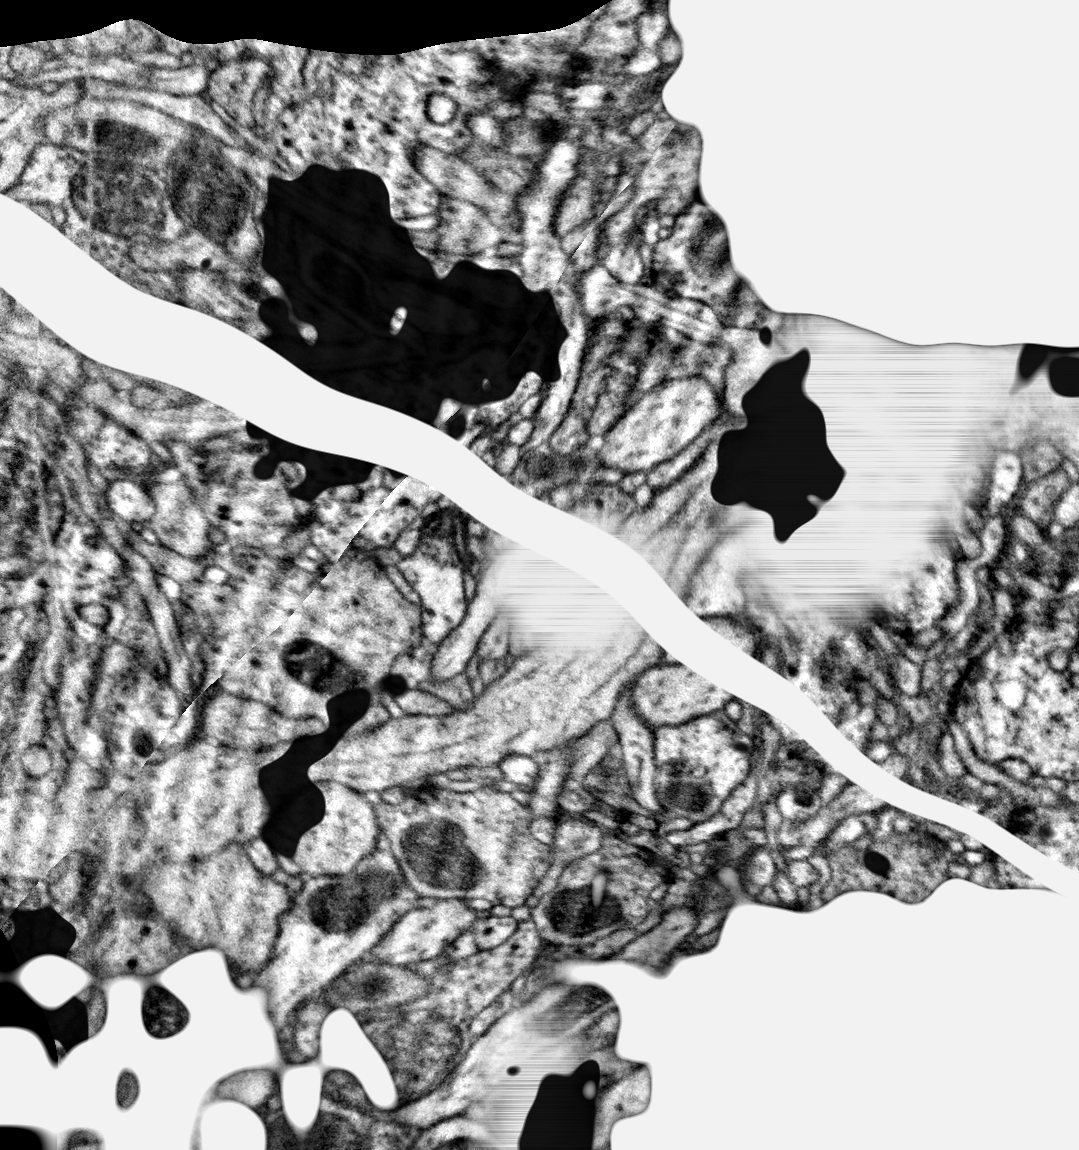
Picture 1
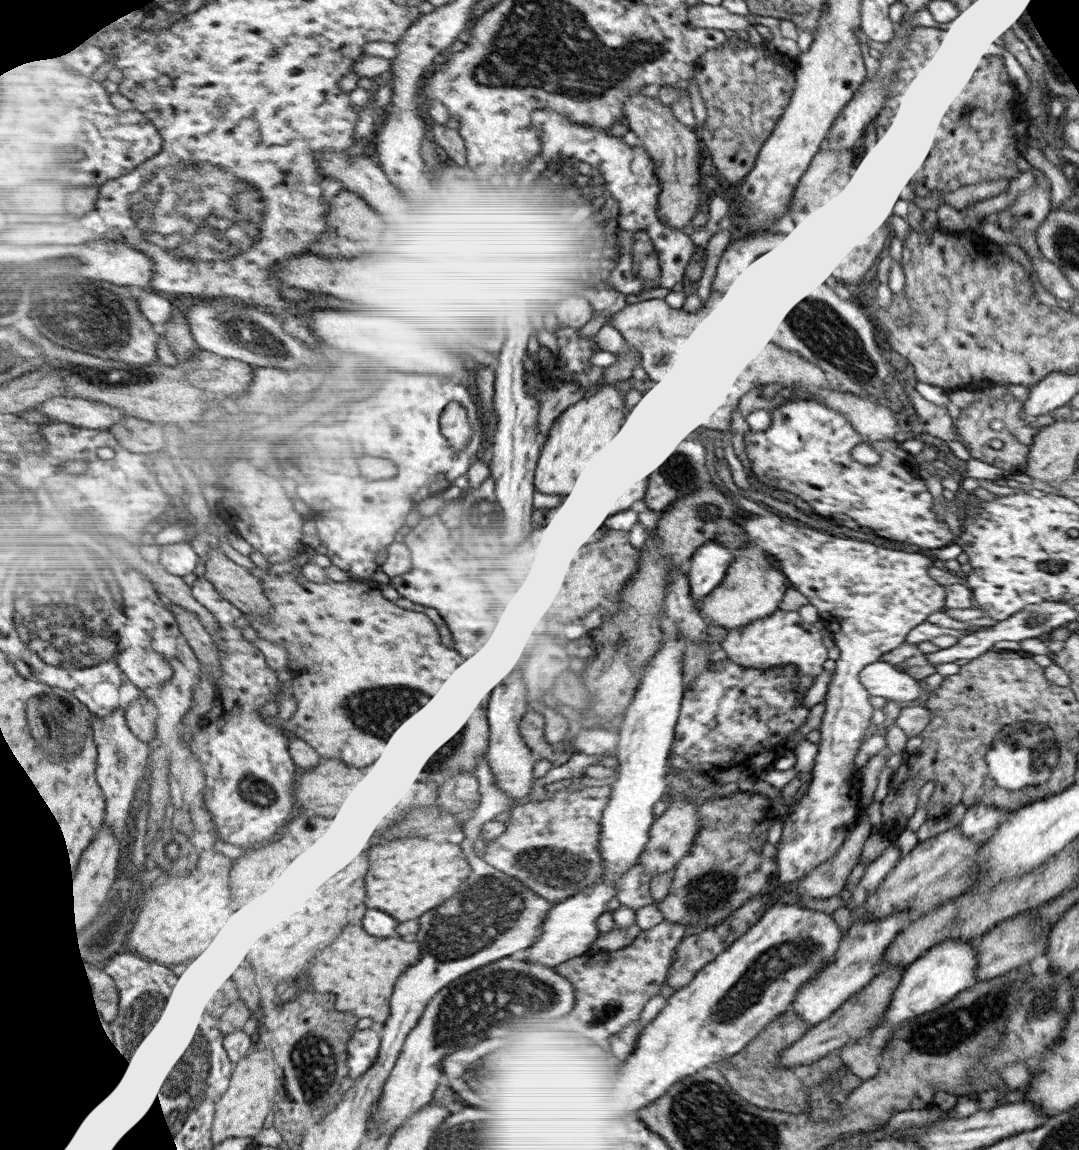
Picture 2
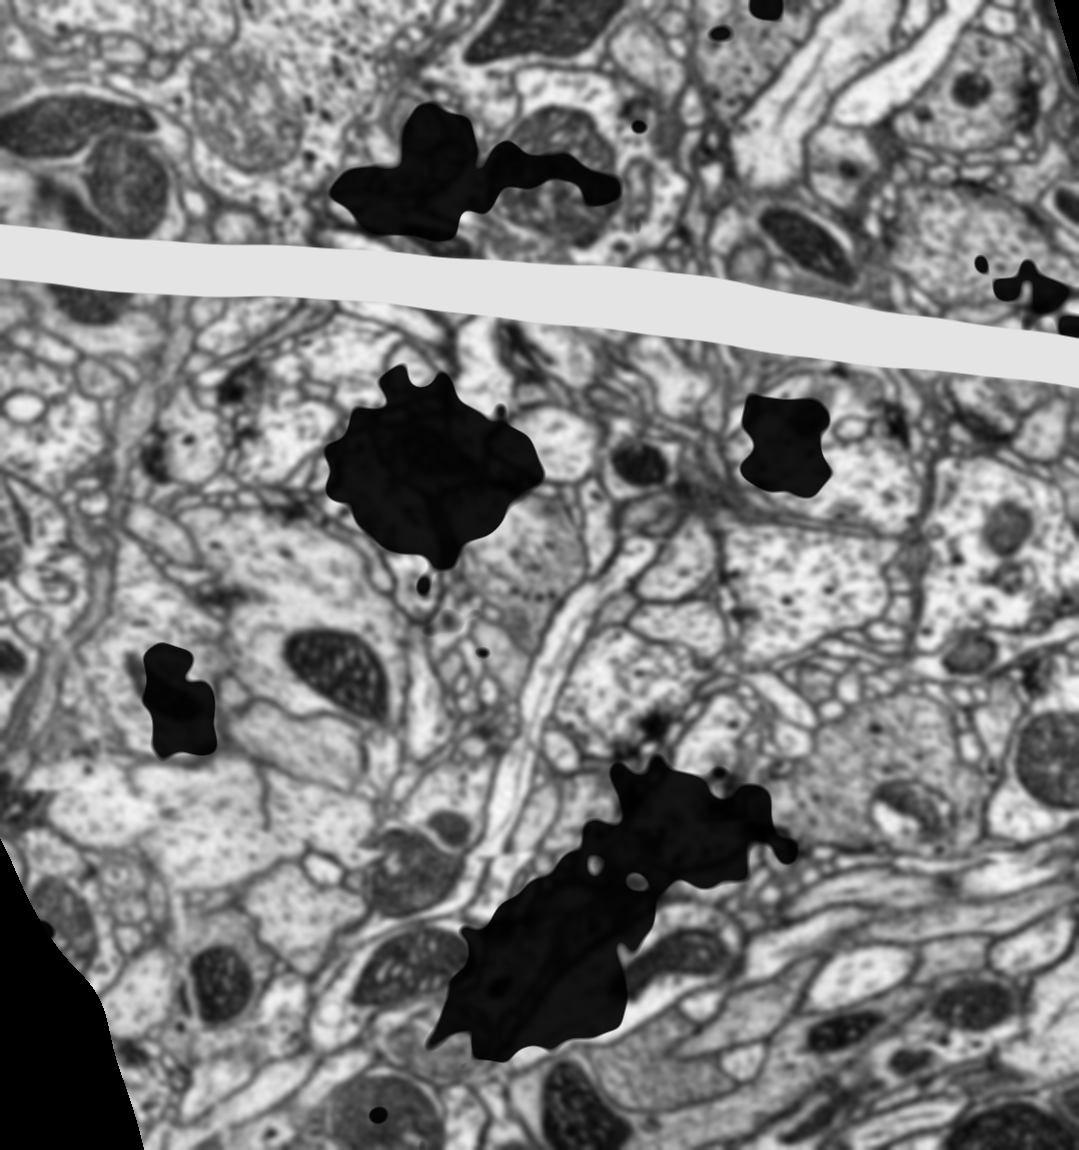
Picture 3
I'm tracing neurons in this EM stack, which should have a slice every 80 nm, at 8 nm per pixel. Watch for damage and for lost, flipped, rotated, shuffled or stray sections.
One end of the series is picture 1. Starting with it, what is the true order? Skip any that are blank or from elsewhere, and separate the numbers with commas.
1, 2, 3

